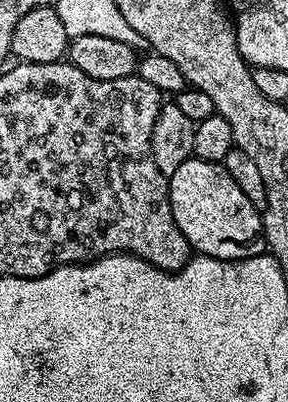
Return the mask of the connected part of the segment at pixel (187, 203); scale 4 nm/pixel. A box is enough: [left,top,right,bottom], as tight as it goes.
[168,157,267,261]

